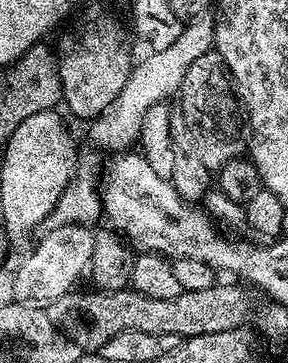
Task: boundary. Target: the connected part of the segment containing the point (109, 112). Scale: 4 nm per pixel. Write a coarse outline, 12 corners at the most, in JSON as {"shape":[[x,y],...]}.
{"shape":[[213,19],[135,63],[116,100],[89,123],[113,152],[137,143],[147,109],[181,89],[213,49]]}

